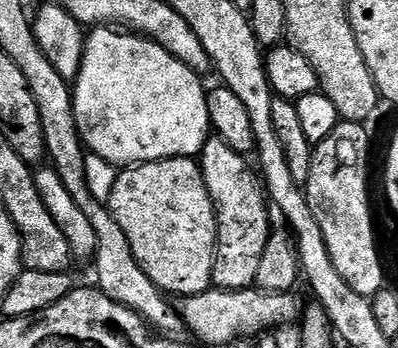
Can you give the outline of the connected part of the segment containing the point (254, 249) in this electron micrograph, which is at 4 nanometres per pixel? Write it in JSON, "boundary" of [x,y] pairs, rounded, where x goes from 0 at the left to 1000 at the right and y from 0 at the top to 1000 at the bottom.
{"boundary":[[[530,397],[520,402],[515,420],[508,422],[503,440],[503,480],[508,486],[508,509],[513,523],[523,534],[523,557],[533,569],[538,583],[538,612],[548,629],[548,721],[538,741],[538,761],[533,764],[533,799],[538,802],[535,825],[538,828],[563,828],[570,839],[590,839],[606,828],[626,828],[631,819],[646,807],[648,790],[653,787],[653,741],[663,733],[663,707],[673,707],[673,684],[678,681],[683,664],[683,647],[678,647],[678,609],[668,601],[673,595],[673,566],[671,555],[663,549],[661,532],[653,526],[653,506],[646,491],[636,483],[628,486],[628,471],[611,440],[583,431],[570,420],[565,408],[545,397]]]}

